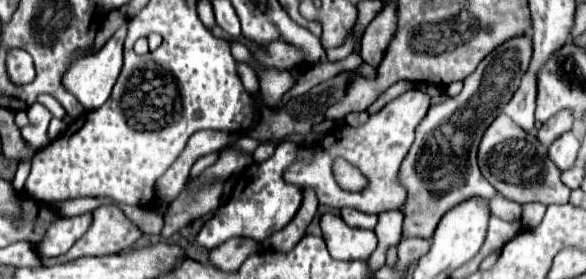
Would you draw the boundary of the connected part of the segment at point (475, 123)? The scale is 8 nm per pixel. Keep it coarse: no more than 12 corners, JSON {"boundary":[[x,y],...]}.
{"boundary":[[532,37],[498,45],[456,97],[430,105],[402,161],[402,239],[496,189],[476,161]]}

